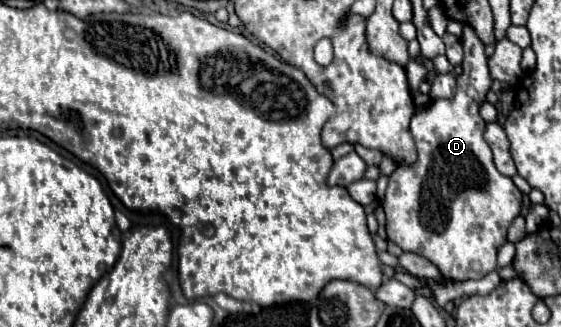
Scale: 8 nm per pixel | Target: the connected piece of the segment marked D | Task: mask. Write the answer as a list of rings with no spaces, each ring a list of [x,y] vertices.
[[[463,25],[463,73],[457,77],[457,87],[453,99],[433,101],[429,107],[417,111],[411,119],[411,135],[417,145],[417,161],[411,167],[395,169],[389,177],[389,187],[385,191],[383,211],[387,217],[387,237],[403,251],[411,251],[429,259],[445,279],[449,281],[467,281],[481,279],[497,267],[499,247],[507,241],[507,229],[511,221],[521,213],[523,193],[511,181],[497,171],[489,145],[483,139],[485,121],[479,115],[479,105],[487,101],[487,91],[491,87],[491,75],[487,67],[487,57],[483,43]]]

